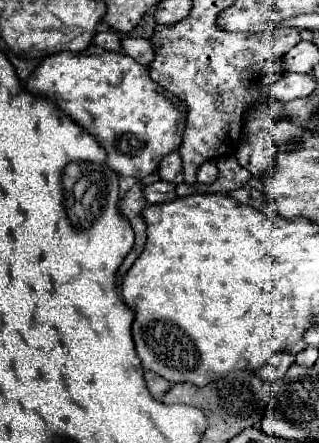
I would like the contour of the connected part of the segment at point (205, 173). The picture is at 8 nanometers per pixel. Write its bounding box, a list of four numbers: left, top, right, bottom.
[196,161,218,183]

